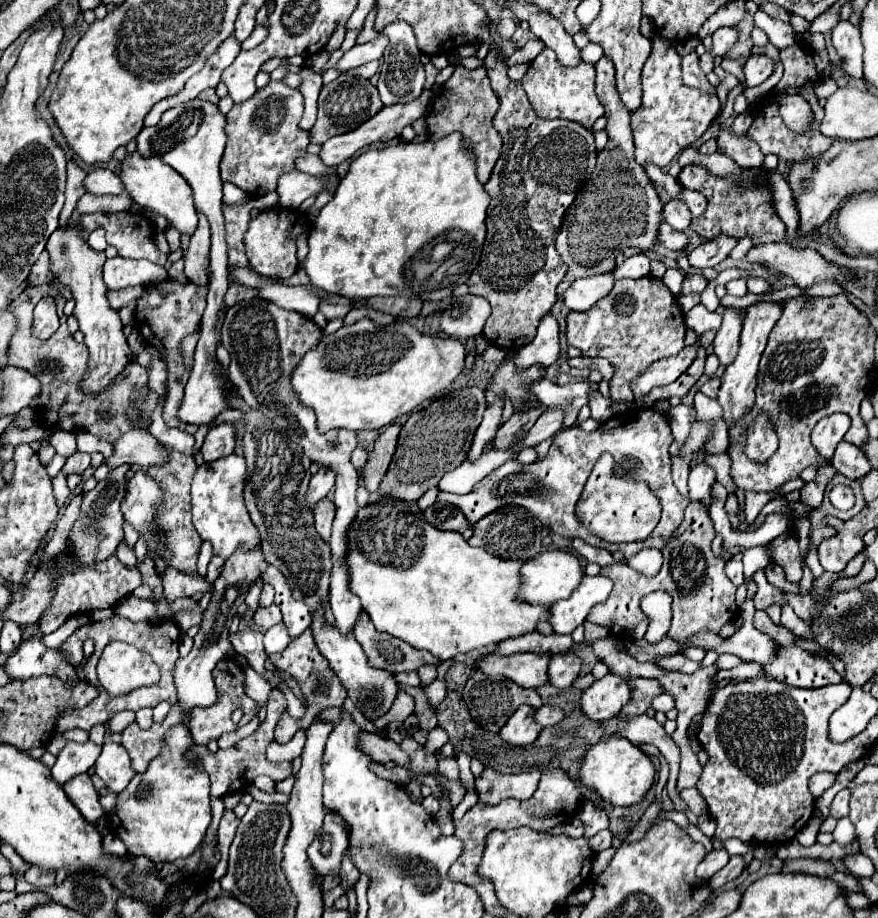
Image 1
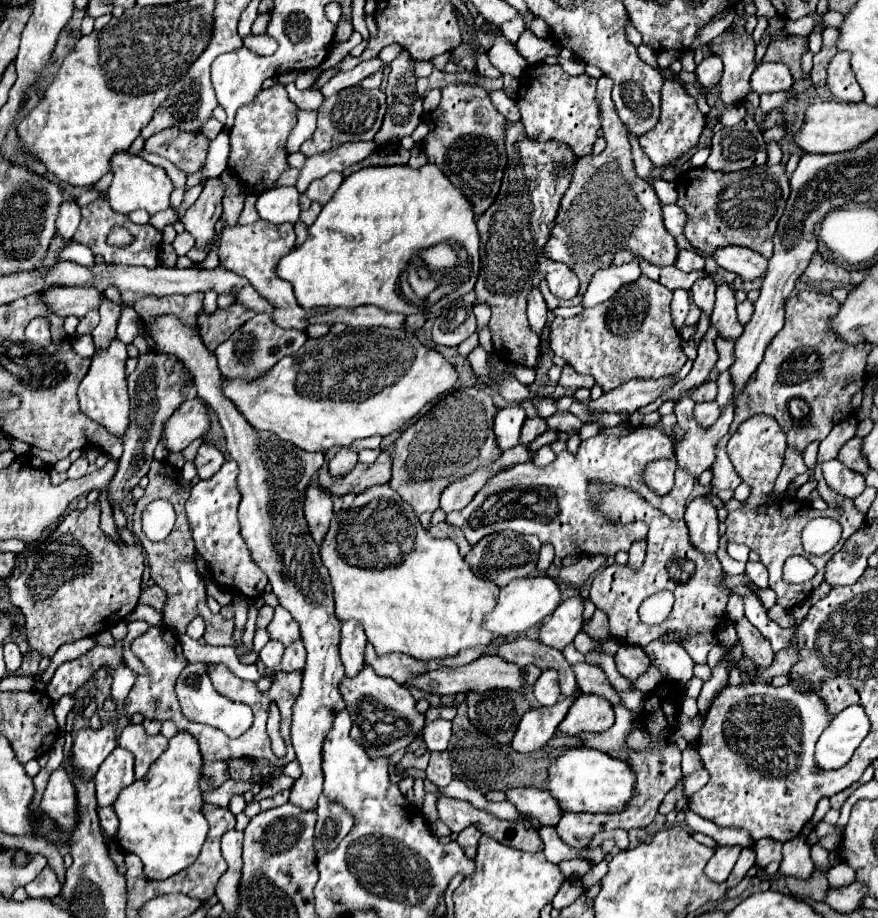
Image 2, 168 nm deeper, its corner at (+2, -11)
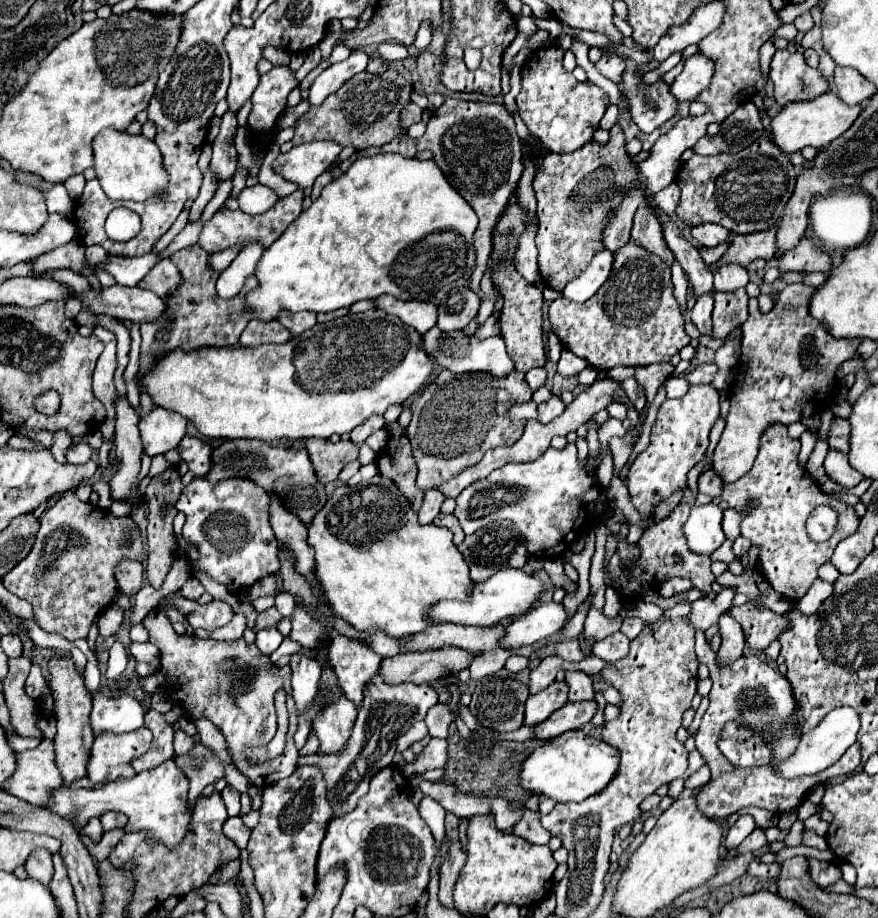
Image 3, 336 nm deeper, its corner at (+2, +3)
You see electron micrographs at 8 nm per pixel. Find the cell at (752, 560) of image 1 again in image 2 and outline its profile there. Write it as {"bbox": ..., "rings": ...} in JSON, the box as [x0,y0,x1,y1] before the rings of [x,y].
{"bbox":[615,644,651,680],"rings":[[[623,644],[623,646],[619,648],[619,652],[615,654],[615,666],[617,666],[617,672],[619,672],[621,676],[625,676],[627,680],[635,680],[635,678],[639,678],[643,672],[647,672],[647,668],[651,666],[651,660],[649,660],[649,656],[643,652],[643,648]]]}

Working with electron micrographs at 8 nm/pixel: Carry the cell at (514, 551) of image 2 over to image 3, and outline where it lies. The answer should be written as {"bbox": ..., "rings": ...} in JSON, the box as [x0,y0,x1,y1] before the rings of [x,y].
{"bbox":[459,520,529,582],"rings":[[[495,520],[489,526],[479,528],[473,536],[465,536],[459,550],[471,568],[473,582],[485,582],[489,576],[503,568],[523,568],[529,560],[527,540],[511,520]]]}

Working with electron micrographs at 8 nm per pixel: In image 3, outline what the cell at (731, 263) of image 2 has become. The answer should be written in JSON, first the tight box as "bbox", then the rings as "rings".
{"bbox":[691,224,729,248],"rings":[[[701,224],[701,226],[695,226],[691,230],[693,238],[701,244],[701,246],[707,246],[707,248],[715,248],[723,242],[729,240],[729,230],[725,230],[723,226],[717,226],[717,224]]]}

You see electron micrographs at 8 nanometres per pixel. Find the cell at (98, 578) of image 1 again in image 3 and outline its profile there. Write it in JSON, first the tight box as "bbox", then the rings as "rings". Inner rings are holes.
{"bbox":[3,490,143,642],"rings":[[[69,490],[45,510],[31,552],[9,574],[5,574],[3,584],[9,592],[33,606],[35,622],[41,630],[45,630],[47,634],[61,634],[69,642],[75,642],[79,638],[87,638],[99,610],[113,604],[113,594],[117,594],[119,590],[115,580],[117,564],[125,558],[143,562],[143,548],[143,536],[131,518],[117,518],[107,510],[91,506],[89,502],[81,502],[75,492]],[[43,558],[51,558],[51,564],[47,564]]]}

